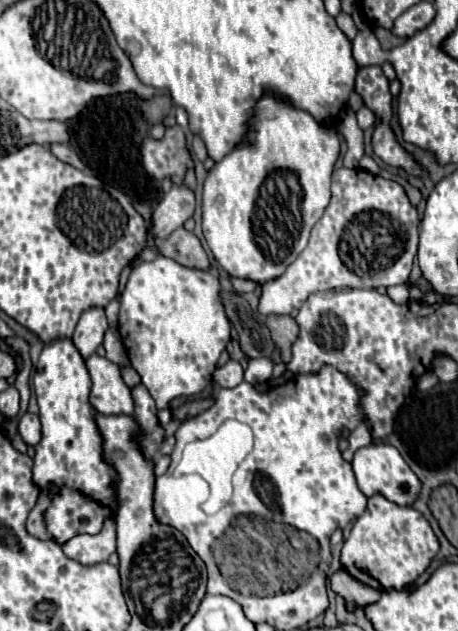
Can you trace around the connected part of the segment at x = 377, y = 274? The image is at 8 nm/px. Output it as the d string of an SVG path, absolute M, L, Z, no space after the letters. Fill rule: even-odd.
M339 168L333 172L331 204L313 226L307 248L277 280L261 286L259 312L291 314L309 294L335 288L379 288L407 284L419 244L419 214L401 184L375 176L363 168ZM341 240L349 244L349 266L341 260Z

